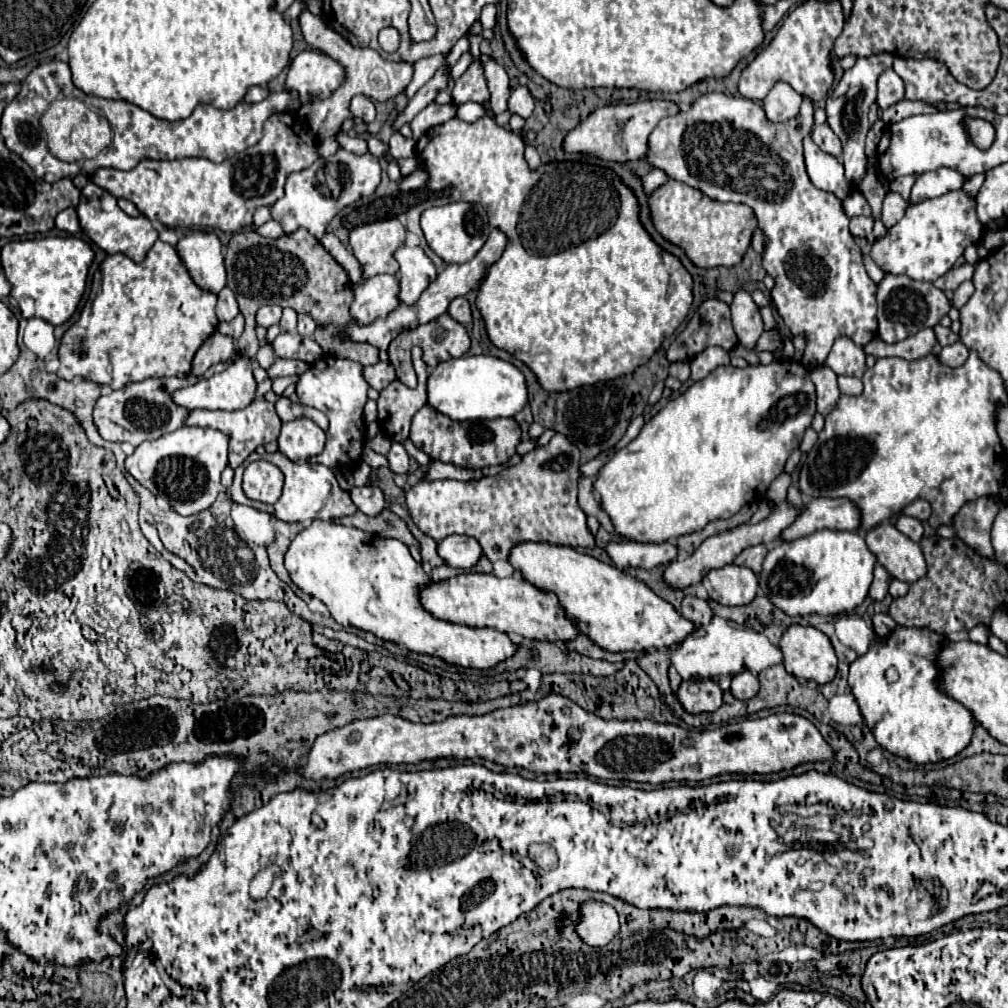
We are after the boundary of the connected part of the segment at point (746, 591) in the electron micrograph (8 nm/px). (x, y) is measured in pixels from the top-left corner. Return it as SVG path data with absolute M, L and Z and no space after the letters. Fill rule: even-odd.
M725 565L721 569L713 569L701 581L707 589L709 597L721 605L747 605L757 595L757 575L739 565Z

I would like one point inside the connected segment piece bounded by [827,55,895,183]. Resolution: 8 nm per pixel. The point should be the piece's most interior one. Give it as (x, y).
(847, 109)

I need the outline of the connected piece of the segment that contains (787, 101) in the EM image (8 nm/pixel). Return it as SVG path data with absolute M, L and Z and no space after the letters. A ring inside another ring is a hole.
M777 81L769 95L763 99L763 109L769 121L789 121L799 113L801 95L787 83Z

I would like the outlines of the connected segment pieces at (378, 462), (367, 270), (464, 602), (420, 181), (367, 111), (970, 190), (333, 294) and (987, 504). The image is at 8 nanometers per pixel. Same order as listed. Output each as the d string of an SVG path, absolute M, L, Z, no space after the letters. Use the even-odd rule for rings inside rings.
M369 445L363 447L363 461L365 461L369 467L373 467L373 469L375 469L375 467L381 467L381 465L387 465L387 457L375 453Z
M385 219L353 228L349 233L349 245L355 259L361 265L363 277L375 277L379 273L395 275L399 265L393 259L397 247L405 243L405 227L399 219Z
M485 573L457 575L441 583L431 583L421 591L423 607L437 619L469 627L491 627L523 639L539 641L573 641L579 635L577 625L567 617L559 599L551 591L537 589L521 575L499 579Z
M417 169L415 173L411 173L407 179L403 179L399 183L401 191L411 191L411 189L425 189L427 187L427 173L423 169Z
M355 95L351 99L351 107L349 109L351 109L351 115L361 117L365 123L371 123L375 119L375 105L365 95Z
M973 175L973 177L969 177L967 181L965 181L965 185L963 185L963 189L965 189L965 193L973 199L975 195L977 195L977 191L979 191L979 187L983 185L983 175Z
M253 229L239 231L231 237L227 245L225 267L227 287L235 293L239 311L245 317L245 331L237 339L237 345L241 355L250 359L253 369L260 367L256 355L261 347L255 337L255 313L263 305L291 307L297 313L311 315L317 325L327 325L325 329L317 327L315 331L315 341L323 347L327 355L353 359L361 365L379 363L379 351L373 345L341 341L337 337L341 327L353 321L349 315L349 305L353 301L351 281L345 269L323 249L323 245L311 233L307 233L307 229L297 229L295 233L283 235L279 239L265 239Z
M979 497L977 501L963 505L953 523L957 537L979 555L991 557L991 561L995 561L995 551L991 545L991 525L995 521L995 513L999 513L999 507L999 499Z

